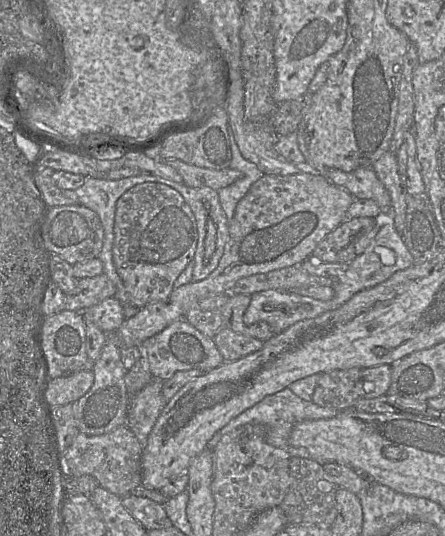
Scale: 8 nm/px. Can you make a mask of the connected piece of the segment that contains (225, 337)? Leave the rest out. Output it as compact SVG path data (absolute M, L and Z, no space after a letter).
M223 327L213 338L224 362L241 359L263 347L263 341Z

